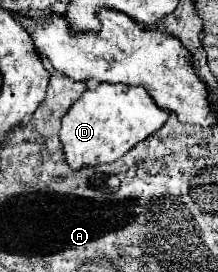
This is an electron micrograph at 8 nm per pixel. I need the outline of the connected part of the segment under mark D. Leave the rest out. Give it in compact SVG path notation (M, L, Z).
M100 83L92 91L84 91L80 99L66 111L60 127L60 141L66 163L78 171L102 163L118 161L136 143L158 131L168 119L148 93L140 93L140 87L124 87Z

